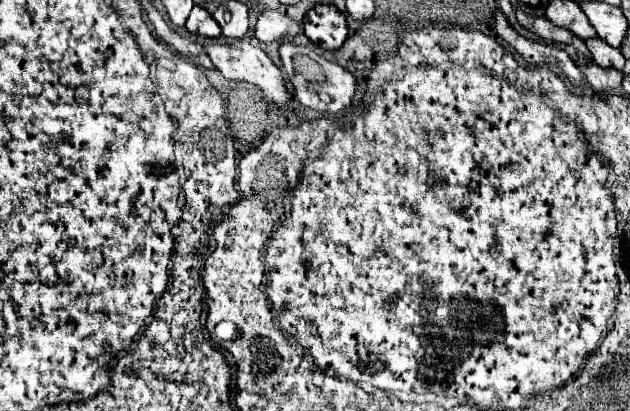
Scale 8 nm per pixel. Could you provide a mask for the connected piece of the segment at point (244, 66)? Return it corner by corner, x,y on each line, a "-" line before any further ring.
230,40
226,44
208,44
206,46
206,54
210,56
212,64
216,66
216,70
228,78
228,80
236,80
236,82
248,82
256,88
260,88
264,92
264,96
274,102
276,106
284,106
288,100
288,92
284,88
284,80
282,80
282,72
276,68
276,64
266,56
266,52
256,46
250,44
248,40

